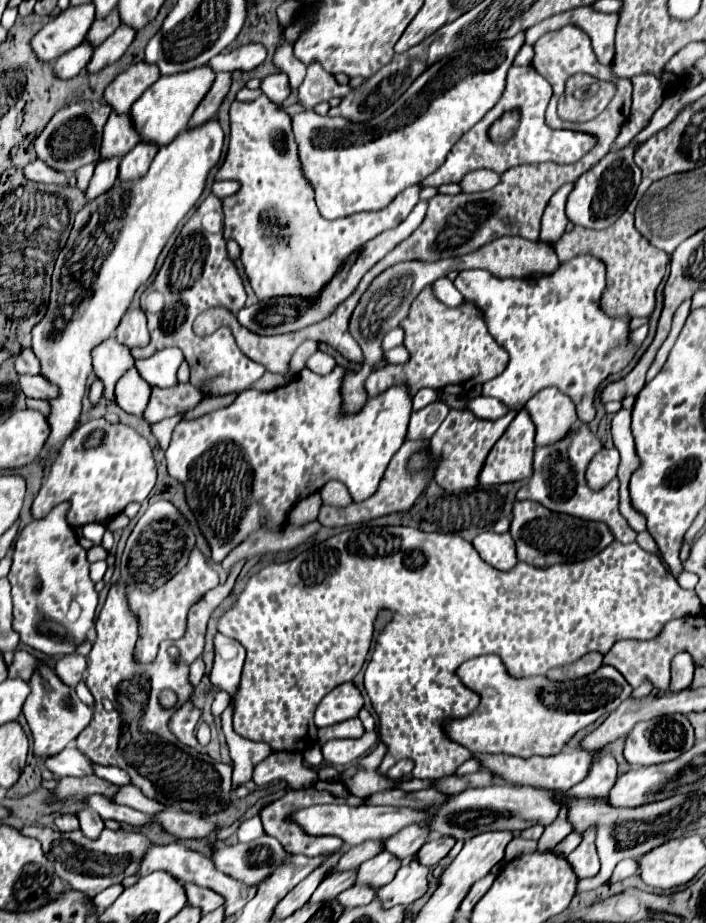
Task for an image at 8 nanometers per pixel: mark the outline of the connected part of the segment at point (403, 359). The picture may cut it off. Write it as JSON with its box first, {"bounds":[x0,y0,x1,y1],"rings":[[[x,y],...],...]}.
{"bounds":[384,346,409,364],"rings":[[[404,346],[392,348],[390,352],[386,352],[386,354],[384,354],[384,358],[386,358],[386,362],[388,362],[388,364],[406,364],[409,357],[408,351]]]}

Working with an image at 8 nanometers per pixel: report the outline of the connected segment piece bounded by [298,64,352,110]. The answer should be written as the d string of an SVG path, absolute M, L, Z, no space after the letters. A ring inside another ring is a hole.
M312 64L308 68L308 74L298 88L298 104L302 104L306 110L314 108L318 102L328 102L334 96L344 98L352 86L340 86L332 74L324 72L320 64Z

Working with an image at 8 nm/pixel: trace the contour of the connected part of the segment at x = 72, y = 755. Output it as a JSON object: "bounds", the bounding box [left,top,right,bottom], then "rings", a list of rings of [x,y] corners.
{"bounds":[44,746,92,778],"rings":[[[68,746],[62,752],[48,756],[44,760],[44,764],[54,776],[60,776],[60,778],[64,778],[64,776],[84,776],[84,774],[92,772],[90,760],[84,754],[80,754],[78,748],[74,748],[74,746]]]}

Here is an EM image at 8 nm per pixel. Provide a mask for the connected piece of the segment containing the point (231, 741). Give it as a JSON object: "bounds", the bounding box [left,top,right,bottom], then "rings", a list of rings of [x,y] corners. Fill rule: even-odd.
{"bounds":[222,706,272,788],"rings":[[[232,706],[228,708],[228,712],[222,714],[222,732],[226,736],[226,742],[230,748],[230,758],[234,762],[232,784],[236,788],[238,784],[246,784],[252,778],[256,764],[262,762],[264,758],[268,758],[272,752],[270,752],[268,744],[252,742],[252,740],[246,740],[244,736],[236,734],[232,728],[232,714],[234,714]]]}

